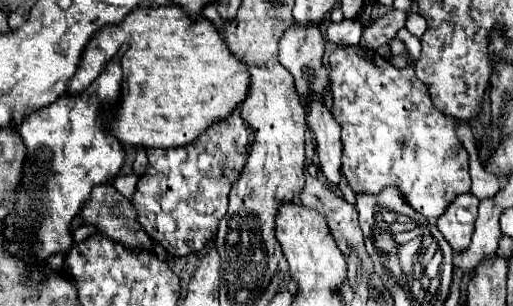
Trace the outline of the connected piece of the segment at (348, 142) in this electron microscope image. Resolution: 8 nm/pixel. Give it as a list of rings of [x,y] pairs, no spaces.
[[[333,49],[329,55],[331,71],[331,113],[341,125],[343,139],[343,175],[353,193],[377,195],[385,187],[397,187],[407,205],[429,221],[439,219],[447,205],[471,189],[469,155],[461,145],[455,127],[457,119],[443,115],[431,101],[427,85],[417,79],[413,67],[397,69],[389,59],[371,49]]]

